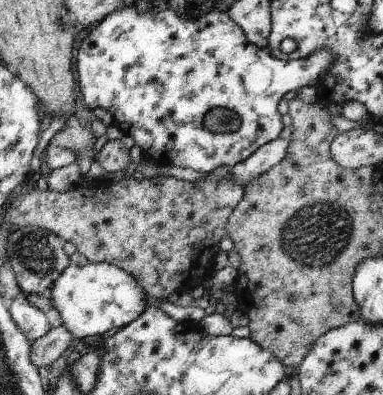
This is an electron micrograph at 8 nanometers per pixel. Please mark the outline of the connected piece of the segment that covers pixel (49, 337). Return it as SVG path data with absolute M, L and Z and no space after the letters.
M49 327L48 332L35 339L35 363L41 367L51 365L71 345L74 335L65 327Z

